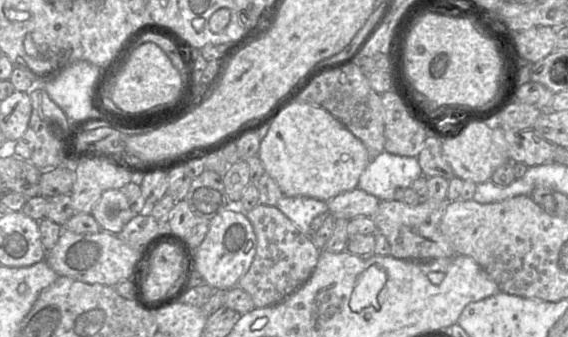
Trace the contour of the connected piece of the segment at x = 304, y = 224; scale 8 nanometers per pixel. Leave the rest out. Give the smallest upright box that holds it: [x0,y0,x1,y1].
[276,195,329,236]

